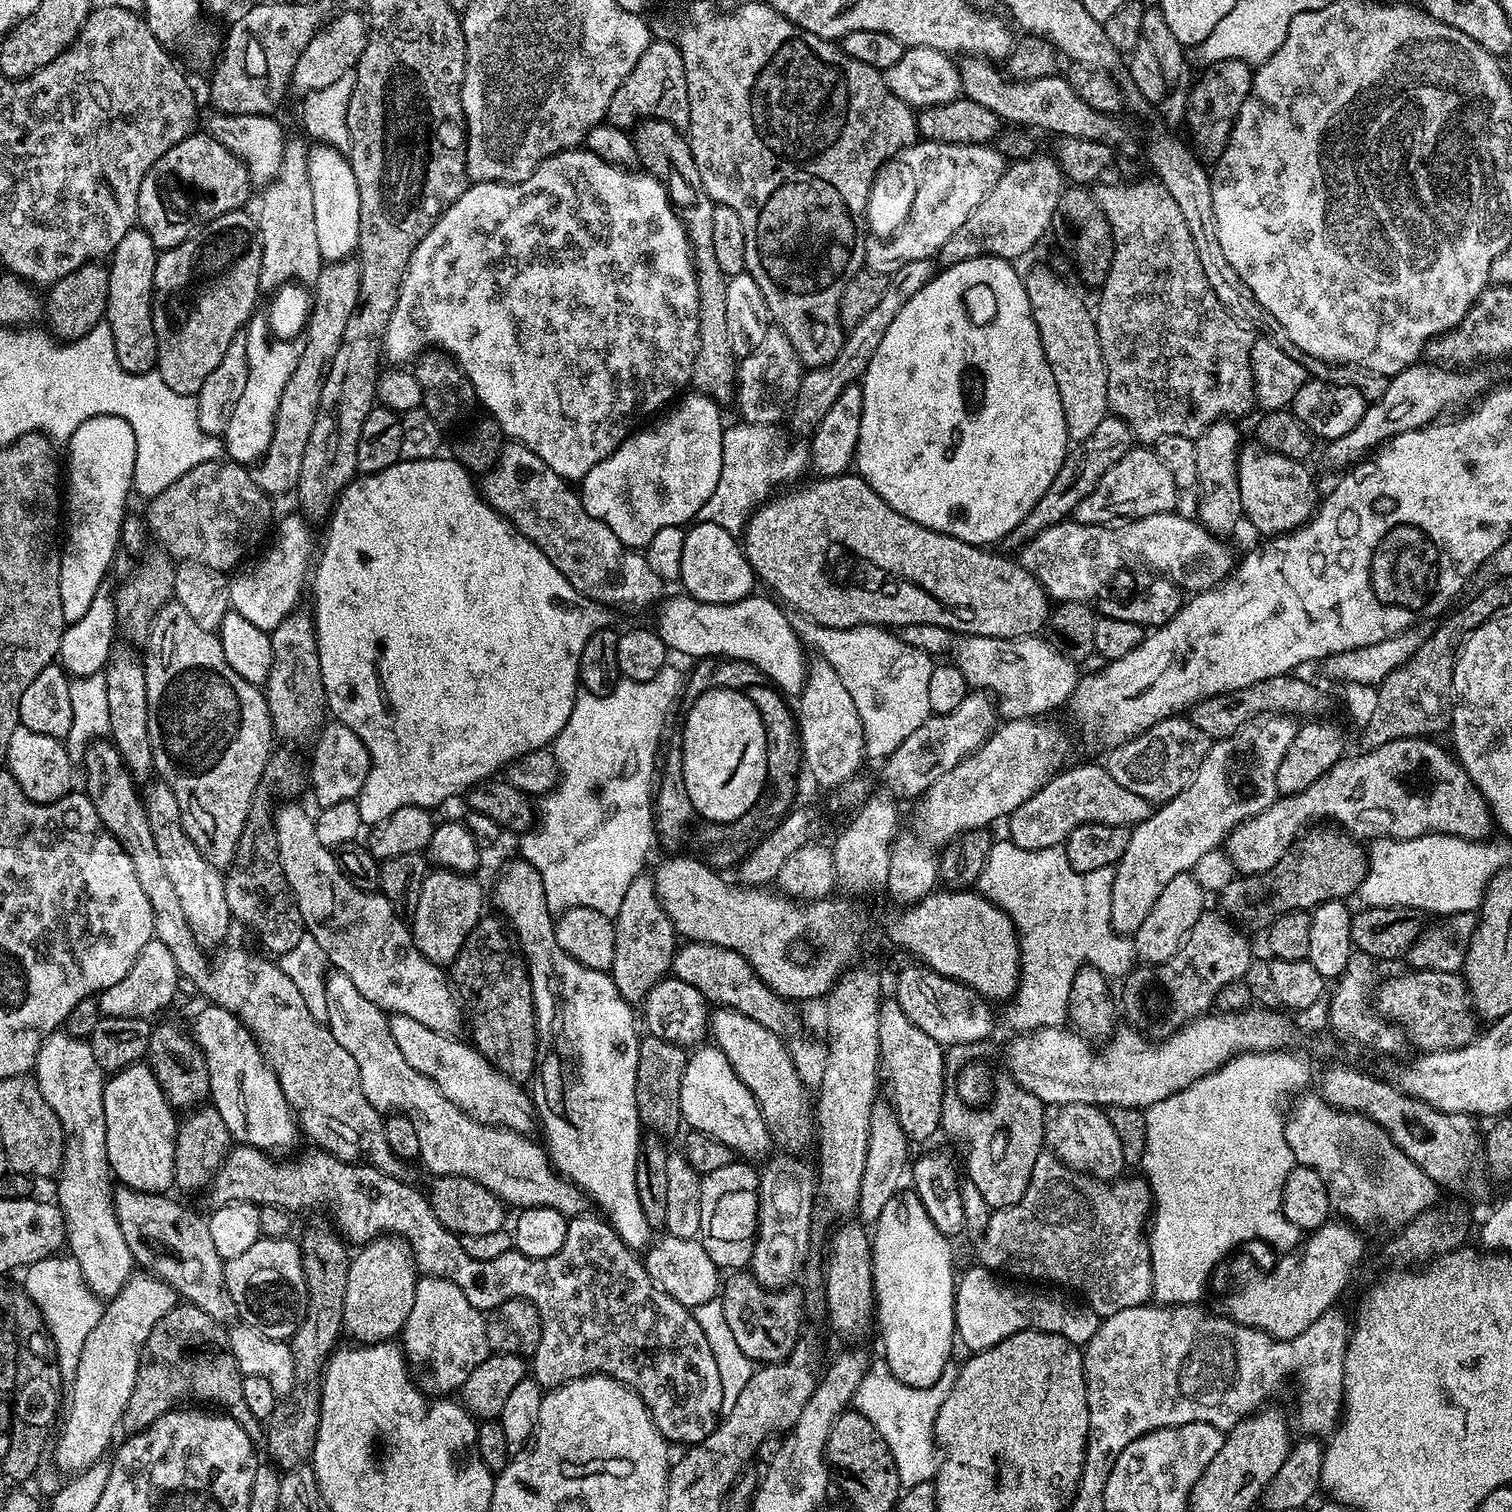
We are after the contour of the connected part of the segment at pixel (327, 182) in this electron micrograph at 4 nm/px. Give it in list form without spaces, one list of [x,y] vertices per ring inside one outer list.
[[[312,146],[308,150],[308,173],[310,190],[314,190],[314,223],[318,233],[318,250],[326,262],[347,260],[358,248],[358,205],[354,170],[339,147]]]

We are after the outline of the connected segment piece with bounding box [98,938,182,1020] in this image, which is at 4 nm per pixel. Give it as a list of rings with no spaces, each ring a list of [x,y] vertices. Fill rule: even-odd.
[[[152,939],[142,946],[142,954],[130,966],[126,978],[114,982],[106,991],[99,993],[100,1010],[103,1015],[118,1018],[142,1018],[148,1020],[155,1012],[160,1012],[176,996],[176,987],[182,984],[178,966],[174,962],[174,954],[160,940]]]

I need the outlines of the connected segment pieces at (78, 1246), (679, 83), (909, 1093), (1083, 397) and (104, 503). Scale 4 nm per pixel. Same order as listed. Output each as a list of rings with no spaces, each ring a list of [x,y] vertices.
[[[57,1030],[42,1042],[34,1075],[42,1098],[50,1102],[50,1110],[58,1114],[64,1131],[64,1160],[55,1181],[54,1200],[64,1215],[67,1251],[78,1262],[86,1287],[96,1296],[111,1298],[132,1277],[134,1261],[126,1238],[122,1238],[112,1201],[114,1177],[108,1165],[106,1114],[102,1106],[106,1073],[98,1066],[87,1039]]]
[[[653,39],[646,46],[642,58],[626,74],[622,86],[614,90],[614,98],[610,98],[607,123],[615,128],[631,129],[642,120],[661,120],[670,122],[674,127],[684,130],[688,126],[688,87],[686,86],[686,70],[682,62],[682,54],[671,40]]]
[[[884,998],[880,1002],[880,1021],[878,1022],[878,1046],[880,1047],[881,1069],[888,1068],[888,1092],[892,1109],[896,1111],[898,1122],[907,1134],[909,1141],[928,1140],[940,1132],[940,1115],[942,1114],[942,1094],[944,1093],[944,1053],[945,1049],[930,1034],[918,1030],[910,1018],[906,1018],[906,1010],[895,998]]]
[[[1048,268],[1030,269],[1024,276],[1024,285],[1046,362],[1050,362],[1050,374],[1054,374],[1054,382],[1058,386],[1058,398],[1062,398],[1062,414],[1069,441],[1079,442],[1090,438],[1102,418],[1110,415],[1108,371],[1102,358],[1093,313],[1089,305],[1087,308],[1080,301],[1079,294],[1071,292],[1067,282],[1059,280]]]
[[[99,416],[78,426],[66,442],[66,528],[68,537],[63,537],[58,570],[58,594],[62,594],[62,618],[65,625],[77,623],[90,609],[91,598],[110,574],[112,560],[121,547],[120,528],[123,526],[128,504],[128,491],[134,488],[136,474],[136,435],[130,424],[117,416]]]

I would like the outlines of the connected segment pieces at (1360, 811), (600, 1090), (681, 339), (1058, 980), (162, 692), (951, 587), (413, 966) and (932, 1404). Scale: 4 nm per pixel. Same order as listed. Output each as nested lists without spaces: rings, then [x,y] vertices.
[[[1411,736],[1386,742],[1360,755],[1345,755],[1334,762],[1334,766],[1330,766],[1330,770],[1326,770],[1326,774],[1322,774],[1322,778],[1318,778],[1314,786],[1306,786],[1306,790],[1298,794],[1280,796],[1270,806],[1266,806],[1262,814],[1242,822],[1228,835],[1226,853],[1232,861],[1233,869],[1244,876],[1259,876],[1270,870],[1270,866],[1274,866],[1274,862],[1278,862],[1282,854],[1286,854],[1288,847],[1300,839],[1305,829],[1317,822],[1331,822],[1361,842],[1413,840],[1431,832],[1460,836],[1463,840],[1484,840],[1491,837],[1488,835],[1492,828],[1494,832],[1494,821],[1484,795],[1474,786],[1455,755],[1447,747],[1444,749],[1434,741],[1435,739],[1423,736]]]
[[[516,858],[513,864],[505,866],[496,884],[496,904],[500,907],[499,915],[508,921],[520,941],[520,950],[528,964],[528,986],[532,993],[532,1008],[536,1011],[538,1077],[541,1084],[541,1088],[531,1089],[530,1095],[536,1105],[539,1127],[544,1127],[542,1144],[549,1161],[559,1175],[575,1184],[591,1203],[593,1200],[601,1208],[599,1211],[622,1242],[633,1250],[647,1249],[654,1229],[646,1222],[646,1214],[642,1214],[636,1181],[636,1163],[642,1143],[642,1125],[636,1105],[641,1041],[641,1037],[636,1036],[637,1013],[635,1016],[628,1001],[618,994],[608,972],[582,966],[582,962],[570,958],[570,954],[558,946],[556,920],[548,908],[542,878],[527,860]]]
[[[581,146],[567,148],[546,158],[530,178],[517,184],[469,183],[462,198],[443,212],[438,222],[434,222],[430,234],[426,234],[426,238],[418,242],[414,254],[410,254],[390,322],[384,331],[382,356],[392,366],[411,365],[429,350],[439,350],[451,356],[464,371],[464,377],[472,383],[475,399],[484,403],[483,411],[493,416],[509,441],[526,445],[563,480],[580,482],[586,473],[598,466],[598,462],[602,462],[602,458],[631,436],[641,421],[659,413],[685,391],[684,387],[689,387],[699,341],[698,282],[692,265],[692,251],[686,230],[672,209],[666,190],[647,171],[621,168]]]
[[[1007,838],[997,839],[993,843],[990,858],[986,858],[986,866],[982,866],[978,891],[1012,919],[1016,937],[1020,939],[1020,984],[1004,1012],[1013,1033],[1061,1027],[1068,1018],[1070,982],[1074,982],[1074,974],[1083,964],[1091,964],[1107,978],[1123,978],[1132,971],[1137,963],[1135,943],[1116,932],[1110,922],[1110,894],[1115,873],[1115,867],[1075,872],[1060,846],[1022,850]]]
[[[169,602],[154,618],[142,659],[155,775],[170,786],[174,798],[178,798],[184,829],[198,850],[213,867],[227,869],[246,826],[255,788],[262,778],[268,757],[274,751],[272,719],[264,693],[257,685],[246,682],[246,678],[230,670],[226,654],[222,654],[219,635],[202,630],[202,626],[190,618],[189,612],[175,602]]]
[[[859,474],[825,476],[813,479],[813,481],[813,484],[801,483],[799,486],[789,487],[787,489],[789,492],[784,492],[781,496],[776,494],[766,499],[752,513],[742,531],[744,557],[752,567],[752,573],[756,575],[757,581],[761,585],[766,584],[772,590],[773,597],[779,598],[787,607],[797,608],[814,623],[820,623],[826,627],[853,628],[859,624],[874,624],[877,628],[897,630],[915,623],[930,623],[947,628],[953,634],[989,636],[1003,640],[1037,635],[1047,625],[1050,597],[1036,581],[1034,574],[1030,574],[1026,569],[1020,567],[1015,559],[1007,560],[1004,556],[995,556],[987,547],[967,544],[950,534],[942,534],[930,530],[926,526],[918,526],[918,522],[898,514],[898,510],[891,508]]]
[[[300,802],[281,803],[284,805],[275,809],[274,817],[282,870],[285,871],[286,882],[289,883],[297,908],[302,914],[307,935],[312,936],[318,946],[322,946],[329,965],[335,971],[346,974],[346,978],[358,986],[359,992],[370,998],[370,1002],[374,1002],[374,1006],[378,1006],[384,1013],[414,1018],[414,1022],[422,1022],[422,1026],[430,1026],[430,1030],[435,1032],[459,1033],[462,1004],[445,969],[421,954],[412,941],[411,927],[398,914],[394,914],[394,906],[390,906],[384,896],[376,892],[363,892],[351,884],[340,869],[339,859],[334,855],[333,849],[318,840],[315,819],[311,815],[308,817],[307,810],[296,803]]]
[[[883,1358],[871,1361],[856,1391],[855,1411],[860,1412],[874,1426],[874,1430],[886,1442],[894,1458],[901,1489],[918,1486],[932,1480],[938,1467],[938,1445],[932,1435],[938,1410],[944,1401],[944,1395],[954,1379],[951,1371],[945,1370],[938,1382],[929,1388],[906,1386],[892,1376],[888,1364]]]

